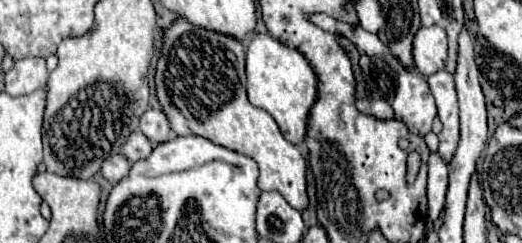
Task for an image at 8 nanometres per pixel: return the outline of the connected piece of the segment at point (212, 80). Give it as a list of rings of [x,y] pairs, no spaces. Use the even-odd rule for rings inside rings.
[[[178,16],[164,30],[160,52],[162,56],[156,62],[154,84],[156,98],[170,120],[170,128],[178,136],[200,134],[224,148],[254,158],[260,168],[260,190],[278,190],[292,208],[302,212],[308,206],[306,158],[280,134],[278,124],[266,110],[248,102],[244,42],[228,34],[194,26],[186,18]]]

